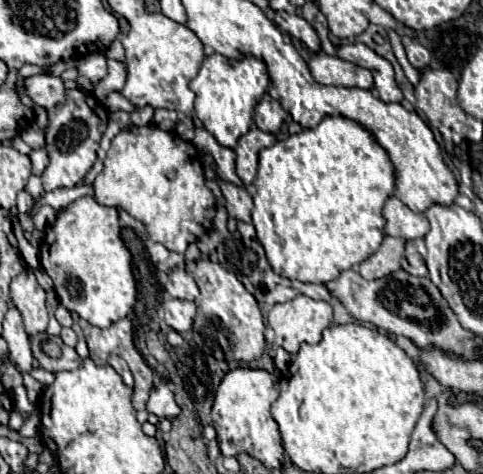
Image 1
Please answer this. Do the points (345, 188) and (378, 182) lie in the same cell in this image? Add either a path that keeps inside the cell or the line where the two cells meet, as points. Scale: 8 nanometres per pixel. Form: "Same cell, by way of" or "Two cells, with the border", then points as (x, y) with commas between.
Same cell, by way of (359, 179)

